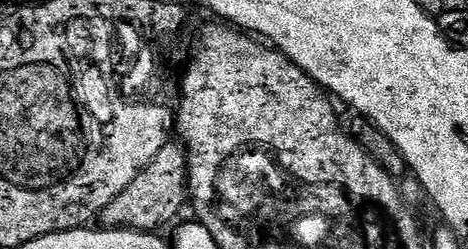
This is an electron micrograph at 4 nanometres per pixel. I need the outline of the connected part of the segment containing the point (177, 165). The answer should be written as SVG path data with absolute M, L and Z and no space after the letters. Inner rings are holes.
M167 144L156 155L154 162L108 204L100 215L100 222L107 230L145 230L158 232L169 224L173 218L177 219L182 213L182 207L187 205L186 181L186 148L181 144ZM175 145L175 146L174 146Z

